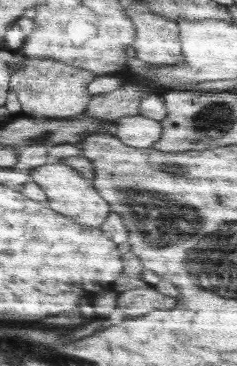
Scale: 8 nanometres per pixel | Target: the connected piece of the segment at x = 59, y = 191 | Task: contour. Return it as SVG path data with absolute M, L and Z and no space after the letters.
M50 160L48 163L35 167L28 172L30 179L34 183L38 183L48 197L48 207L54 209L56 213L70 217L72 221L78 221L80 225L100 227L111 212L108 211L109 203L99 194L92 181L84 178L80 172L64 162L56 163L56 161Z

